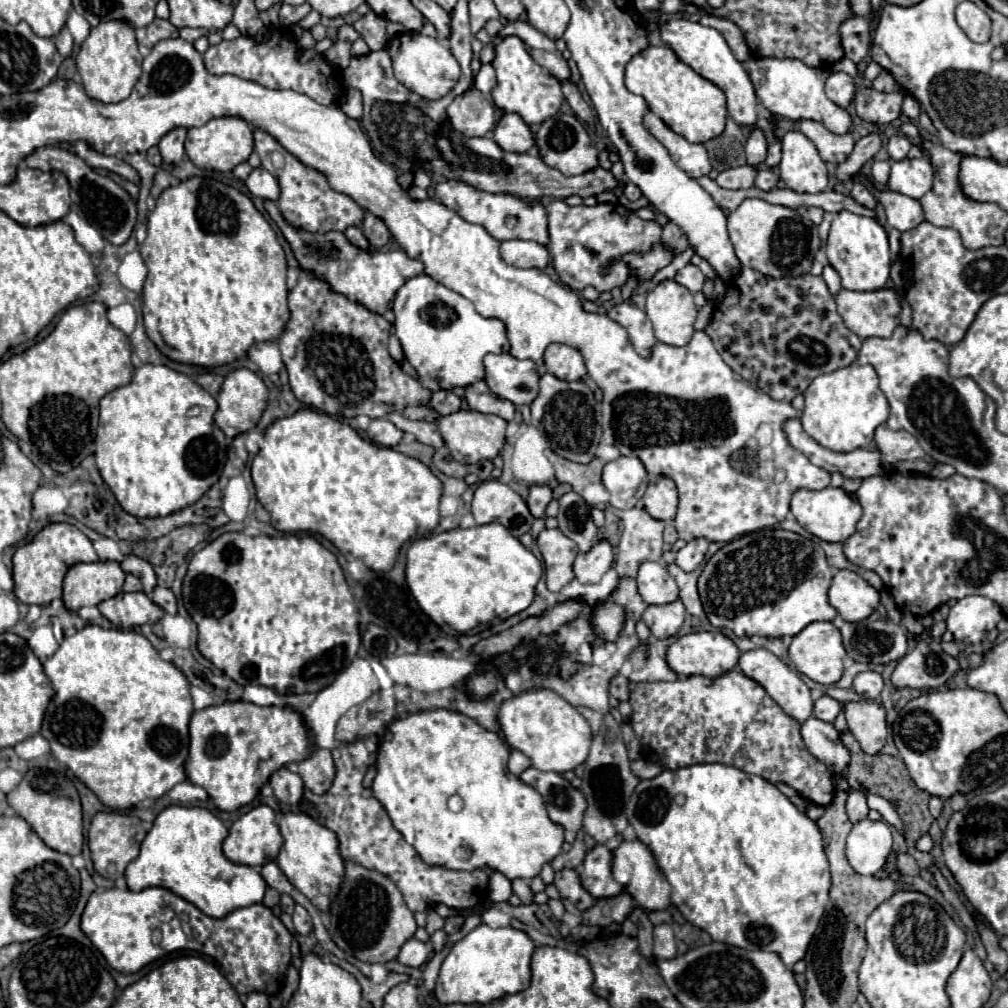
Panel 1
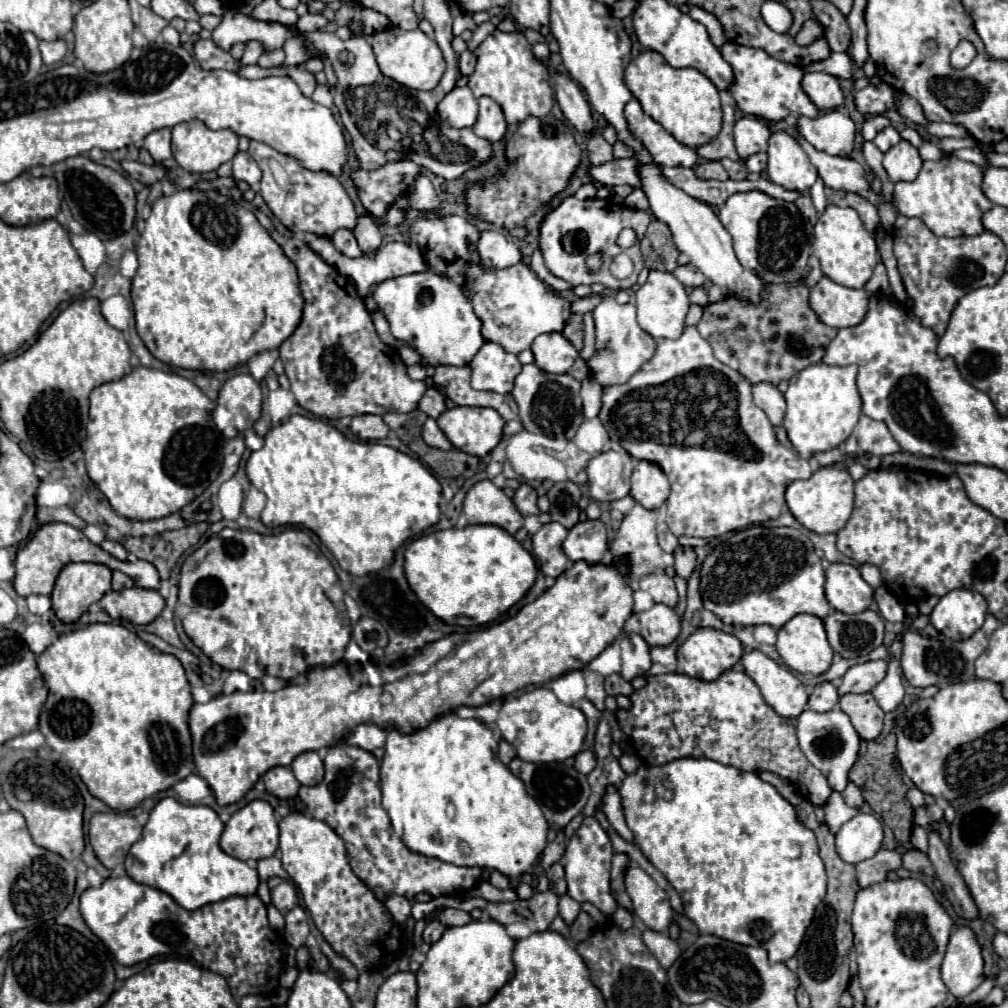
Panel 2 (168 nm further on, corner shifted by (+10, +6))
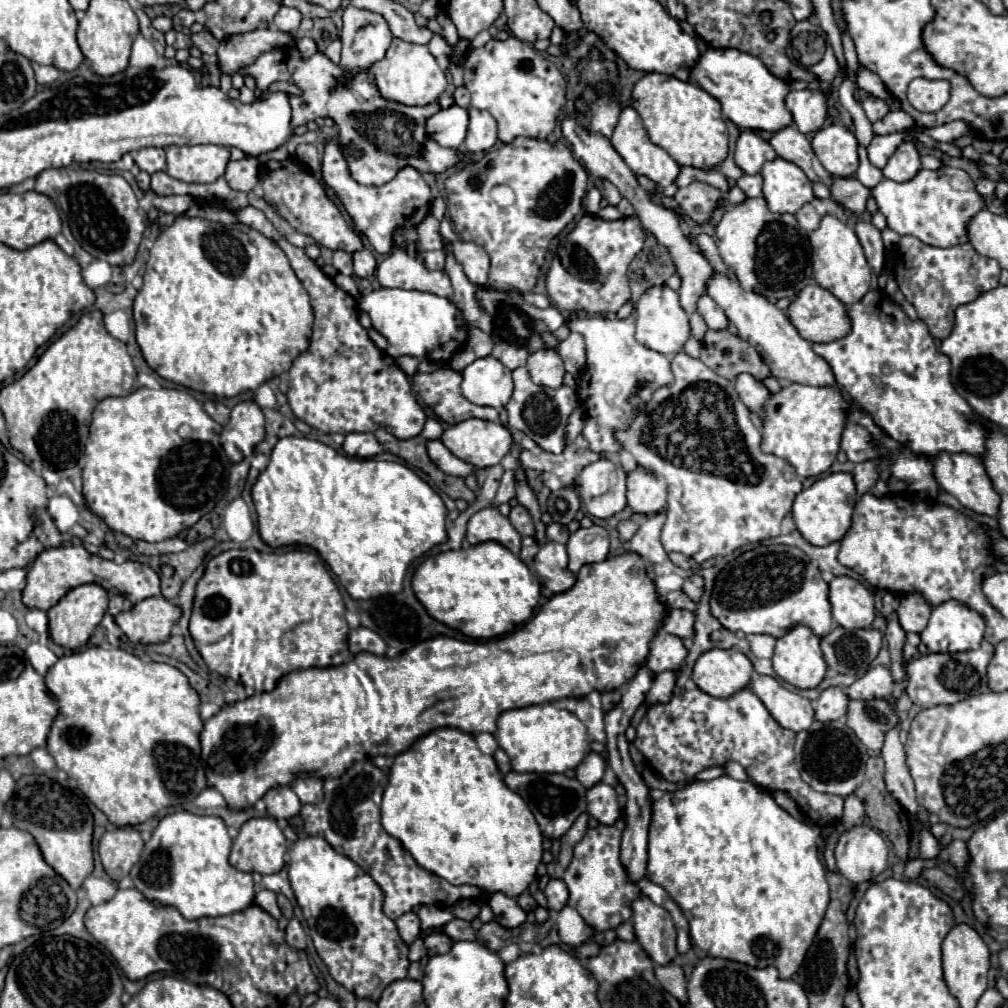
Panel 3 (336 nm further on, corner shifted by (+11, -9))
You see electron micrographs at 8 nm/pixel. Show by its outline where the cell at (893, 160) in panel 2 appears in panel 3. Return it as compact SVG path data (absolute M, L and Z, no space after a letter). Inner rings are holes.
M902 142L898 150L890 156L888 164L882 168L884 180L896 180L896 182L912 180L916 172L920 172L920 154L914 142Z

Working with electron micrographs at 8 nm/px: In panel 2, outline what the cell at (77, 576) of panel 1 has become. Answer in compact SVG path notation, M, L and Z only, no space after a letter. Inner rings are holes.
M69 563L59 573L51 593L53 611L59 621L75 623L107 591L111 591L109 567L99 563Z

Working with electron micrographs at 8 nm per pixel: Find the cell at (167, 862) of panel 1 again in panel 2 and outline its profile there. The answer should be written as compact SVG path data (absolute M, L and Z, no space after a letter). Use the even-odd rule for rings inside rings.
M161 799L143 827L143 837L129 849L125 859L127 875L147 887L167 893L183 909L199 909L231 895L255 895L257 869L227 855L219 847L225 823L207 805L183 805L177 799Z

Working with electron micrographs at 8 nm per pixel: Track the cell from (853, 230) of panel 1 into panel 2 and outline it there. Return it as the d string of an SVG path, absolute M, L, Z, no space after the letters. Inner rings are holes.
M827 205L819 221L815 223L815 241L811 249L821 263L821 271L835 283L851 289L863 289L879 261L877 243L873 235L863 227L857 211L851 207Z

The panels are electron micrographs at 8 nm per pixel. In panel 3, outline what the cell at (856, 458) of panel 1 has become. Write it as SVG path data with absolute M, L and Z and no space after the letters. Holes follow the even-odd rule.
M740 374L736 378L734 386L736 386L736 392L740 392L740 398L746 404L746 408L752 414L762 416L764 414L764 404L766 404L766 400L770 396L768 388L762 382L758 382L756 378L752 378L750 374Z

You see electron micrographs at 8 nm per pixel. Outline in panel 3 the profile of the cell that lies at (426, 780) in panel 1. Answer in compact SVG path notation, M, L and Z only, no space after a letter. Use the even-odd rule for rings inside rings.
M458 728L432 730L414 742L410 750L394 758L382 800L382 826L392 838L400 840L412 858L428 872L450 884L472 884L490 894L502 892L512 898L520 896L534 880L542 860L544 838L530 808L520 794L504 784L494 758L478 748L472 734Z

